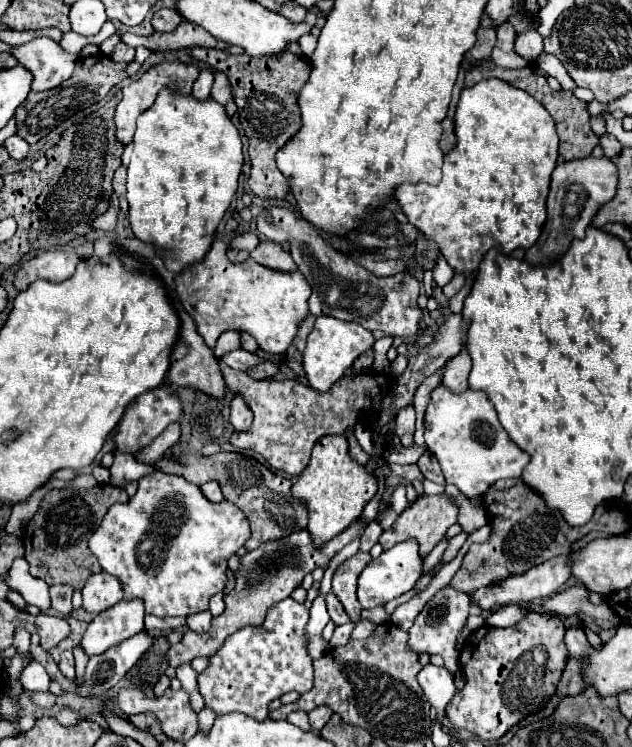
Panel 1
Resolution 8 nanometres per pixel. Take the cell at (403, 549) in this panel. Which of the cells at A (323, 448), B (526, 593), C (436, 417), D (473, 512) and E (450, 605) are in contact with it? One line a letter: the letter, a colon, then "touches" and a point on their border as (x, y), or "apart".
A: apart
B: apart
C: apart
D: apart
E: apart

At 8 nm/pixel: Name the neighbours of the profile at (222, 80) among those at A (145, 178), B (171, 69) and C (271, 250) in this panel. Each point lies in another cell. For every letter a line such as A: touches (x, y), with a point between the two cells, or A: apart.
A: touches (221, 104)
B: apart
C: apart

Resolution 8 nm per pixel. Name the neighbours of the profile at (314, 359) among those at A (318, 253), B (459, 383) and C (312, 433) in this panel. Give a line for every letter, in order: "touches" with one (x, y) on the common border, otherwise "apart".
A: touches (349, 321)
B: apart
C: touches (329, 387)

